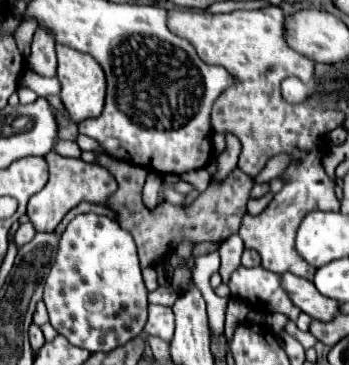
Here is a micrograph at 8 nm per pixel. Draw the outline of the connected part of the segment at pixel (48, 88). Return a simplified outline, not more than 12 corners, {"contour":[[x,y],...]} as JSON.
{"contour":[[25,70],[19,80],[37,96],[59,94],[59,80]]}

